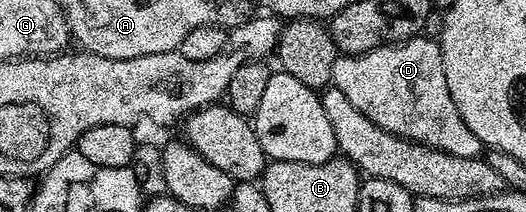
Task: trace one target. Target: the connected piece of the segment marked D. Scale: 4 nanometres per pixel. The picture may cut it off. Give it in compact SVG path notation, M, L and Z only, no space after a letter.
M418 35L391 45L380 45L366 53L338 56L332 85L339 87L339 91L343 91L343 95L347 95L347 99L367 115L367 119L387 131L411 141L420 141L422 145L446 149L451 155L482 156L481 140L471 127L467 127L467 123L463 123L463 115L459 115L459 107L455 107L455 99L451 99L451 91L447 91L447 71L443 71L441 46L432 37Z

